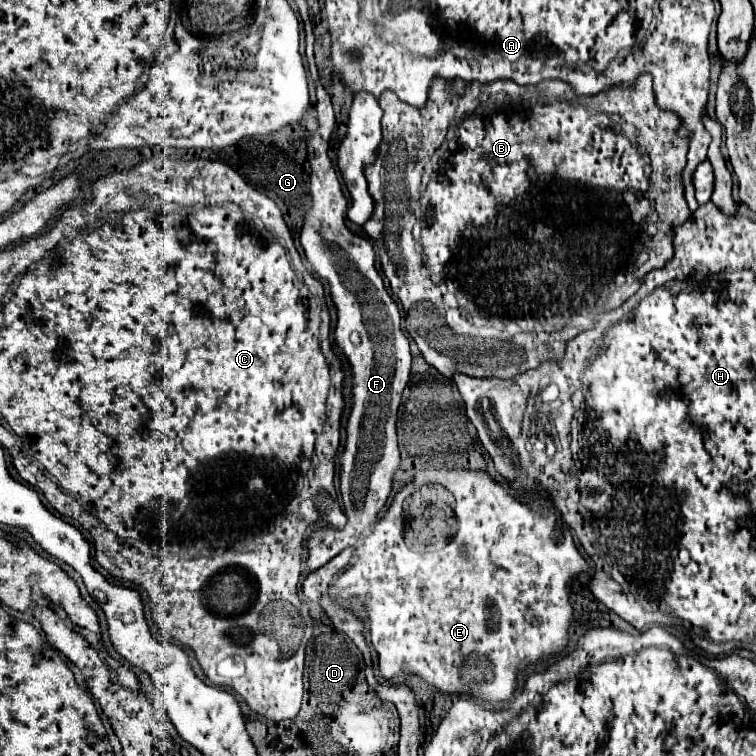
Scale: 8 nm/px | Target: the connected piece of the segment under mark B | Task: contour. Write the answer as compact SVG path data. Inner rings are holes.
M640 75L636 79L636 83L630 85L614 85L598 95L576 95L572 91L572 87L566 81L540 81L536 87L534 85L518 85L510 79L496 79L492 83L474 83L474 81L462 81L462 79L440 79L436 77L430 85L430 93L428 93L428 101L422 109L414 109L412 105L400 101L394 91L384 91L378 99L384 117L382 117L382 143L376 151L376 161L366 167L364 175L368 181L368 191L374 199L374 213L368 219L368 223L364 223L364 231L368 233L370 239L374 239L378 249L400 249L400 261L392 261L390 255L384 251L380 255L382 261L382 269L384 275L388 277L394 295L400 299L406 315L406 331L408 335L416 341L420 353L424 355L426 363L430 363L432 367L436 367L444 377L450 377L454 373L466 373L470 377L514 377L518 373L524 373L532 367L538 367L542 361L558 361L564 355L566 343L570 339L574 339L578 333L592 329L596 323L596 315L576 315L578 307L586 307L592 313L600 313L600 311L608 311L608 309L616 309L618 305L622 305L628 297L632 297L638 287L640 281L644 279L646 273L650 273L652 269L660 269L664 267L666 261L660 259L662 251L658 251L658 255L652 255L652 241L654 241L654 231L658 227L658 217L652 213L654 203L660 201L660 185L662 183L680 183L680 171L684 161L684 153L688 149L688 139L676 135L680 131L682 119L680 115L676 115L674 111L664 111L660 109L660 105L656 103L654 97L654 89L652 89L652 75ZM408 143L412 143L412 147L424 147L424 155L408 155ZM410 213L416 219L416 227L420 227L420 235L412 237L412 223L410 223ZM538 223L552 223L556 227L554 235L550 239L544 241L536 241L532 239L534 235L534 227ZM604 285L612 285L612 305L606 297L606 305L602 307L600 301L596 301L596 297L602 293L604 297ZM440 287L446 287L450 297L444 299L440 297ZM452 299L454 303L454 313L450 313L448 309L448 301Z

